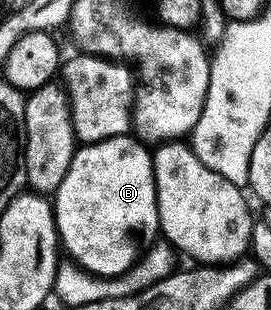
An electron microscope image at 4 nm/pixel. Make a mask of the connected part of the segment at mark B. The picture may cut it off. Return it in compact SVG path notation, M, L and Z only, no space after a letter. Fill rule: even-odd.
M134 135L114 136L108 140L98 140L95 144L83 144L76 151L75 157L71 160L69 170L65 174L65 178L61 182L61 186L53 194L53 207L55 210L55 231L58 232L60 241L65 247L72 261L78 264L84 272L91 273L92 276L119 276L122 272L128 272L135 261L139 259L145 246L156 243L157 237L160 235L159 230L159 211L157 210L157 198L155 197L155 165L153 156L150 151L146 152L144 145L140 143Z

